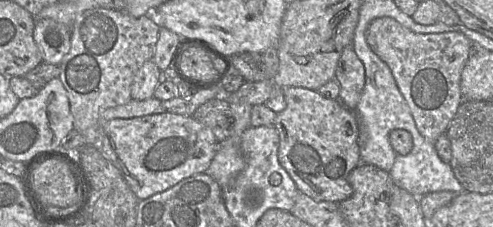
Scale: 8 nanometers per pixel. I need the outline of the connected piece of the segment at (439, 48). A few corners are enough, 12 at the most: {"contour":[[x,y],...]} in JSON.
{"contour":[[390,17],[365,38],[435,143],[462,103],[472,41]]}

